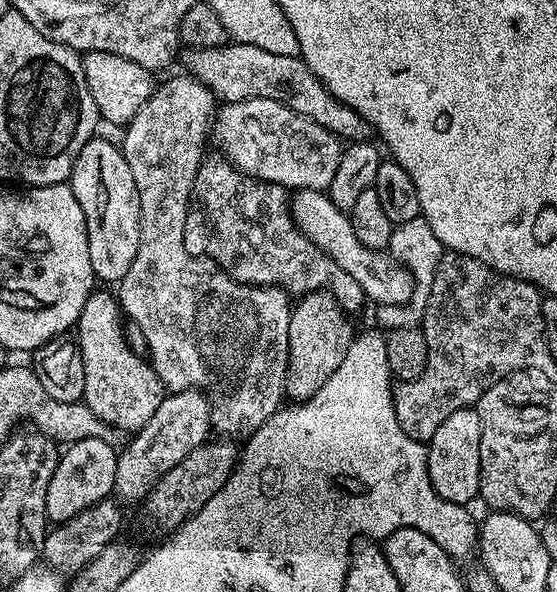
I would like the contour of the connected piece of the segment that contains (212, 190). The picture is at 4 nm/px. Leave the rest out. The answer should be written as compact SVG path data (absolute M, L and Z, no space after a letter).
M214 154L214 157L203 159L202 165L198 167L198 177L195 178L194 184L190 187L190 205L188 206L188 214L184 222L184 230L182 231L184 238L184 250L188 250L188 254L193 256L203 256L212 262L216 262L223 270L229 274L233 280L238 280L241 284L260 284L271 288L280 288L283 292L294 298L307 296L310 292L321 292L323 290L330 293L342 308L345 308L347 313L355 314L362 308L362 304L367 303L364 290L360 286L360 282L356 282L356 278L348 275L348 270L340 270L340 266L336 266L336 262L328 254L324 254L324 250L320 250L320 246L316 246L308 237L303 234L296 226L294 219L290 217L290 196L287 189L281 188L278 184L270 184L267 180L258 180L254 176L246 176L235 168L229 160L221 155Z

